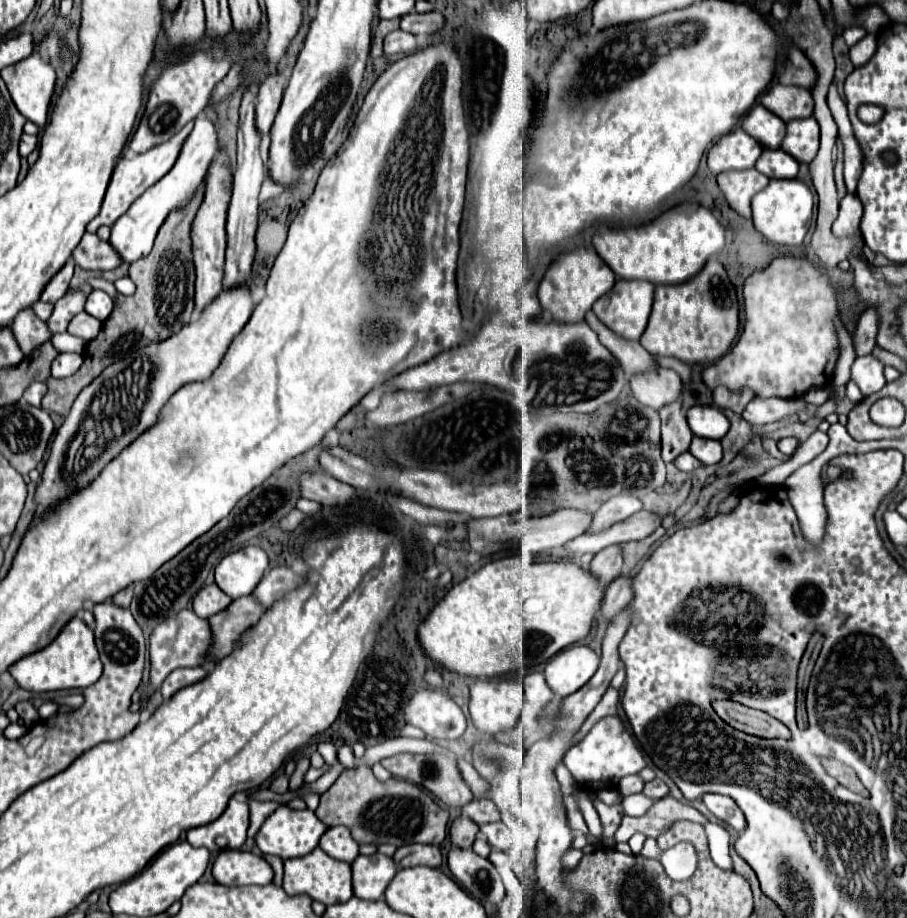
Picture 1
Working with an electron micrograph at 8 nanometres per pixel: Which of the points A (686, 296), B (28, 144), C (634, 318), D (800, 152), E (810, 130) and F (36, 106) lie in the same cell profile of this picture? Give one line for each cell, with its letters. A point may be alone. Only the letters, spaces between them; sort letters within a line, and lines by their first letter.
A
B
C
D E
F

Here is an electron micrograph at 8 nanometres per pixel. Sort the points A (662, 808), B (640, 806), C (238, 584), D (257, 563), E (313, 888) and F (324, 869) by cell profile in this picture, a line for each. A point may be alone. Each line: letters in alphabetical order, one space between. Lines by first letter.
A
B
C D
E F

